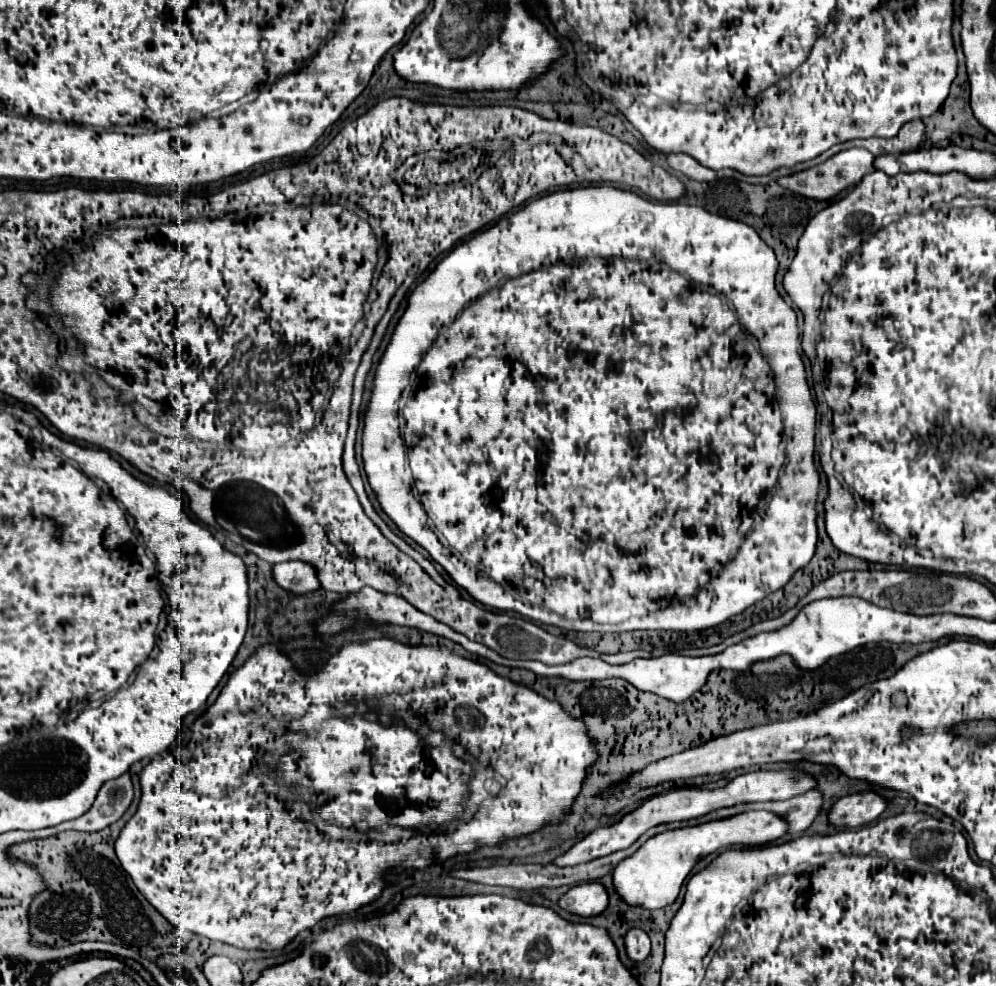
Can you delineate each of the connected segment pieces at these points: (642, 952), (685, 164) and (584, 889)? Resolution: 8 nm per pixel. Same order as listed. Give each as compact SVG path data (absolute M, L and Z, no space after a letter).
M632 928L626 934L626 952L628 952L630 960L636 960L636 962L644 960L650 954L650 938L648 938L648 934L644 934L644 930Z
M668 154L668 166L672 170L682 172L684 176L696 180L696 182L710 182L716 178L714 170L708 170L704 166L700 166L694 158L686 156L686 154Z
M584 882L580 886L572 886L562 898L560 908L580 914L580 916L596 916L602 914L608 906L608 892L600 882Z

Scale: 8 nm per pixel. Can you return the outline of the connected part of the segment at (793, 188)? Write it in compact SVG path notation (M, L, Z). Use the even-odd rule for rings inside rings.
M852 148L852 150L844 150L844 152L838 152L836 156L828 158L824 164L818 164L818 166L812 166L808 170L802 170L802 172L796 172L792 176L786 176L786 178L778 178L778 184L794 194L800 194L800 196L806 196L806 198L814 198L814 200L830 200L834 198L836 194L840 194L842 190L850 188L850 186L856 186L860 182L860 178L868 172L874 170L874 156L864 150L864 148Z

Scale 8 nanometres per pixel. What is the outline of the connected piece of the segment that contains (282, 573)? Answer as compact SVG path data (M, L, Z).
M284 562L272 566L272 576L278 586L294 594L308 594L320 588L316 570L304 562Z

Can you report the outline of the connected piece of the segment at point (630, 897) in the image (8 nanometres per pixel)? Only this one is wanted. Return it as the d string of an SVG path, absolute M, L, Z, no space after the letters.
M750 810L750 812L734 814L730 818L704 822L698 826L664 830L652 836L650 840L646 840L632 856L624 858L616 866L616 870L612 872L614 886L616 886L616 892L630 906L644 906L646 910L664 908L678 898L680 886L684 878L690 874L692 866L698 862L698 858L704 858L732 844L760 846L760 844L778 840L786 832L788 832L788 822L784 822L784 818L780 818L778 814L772 814L766 810Z

